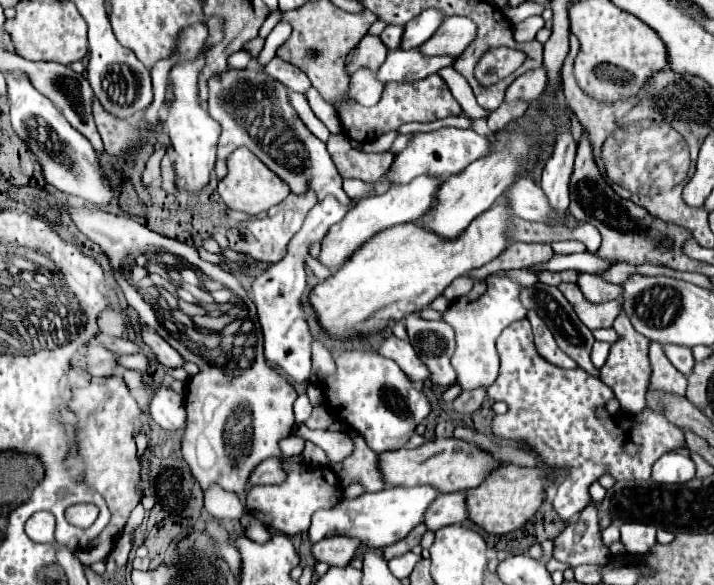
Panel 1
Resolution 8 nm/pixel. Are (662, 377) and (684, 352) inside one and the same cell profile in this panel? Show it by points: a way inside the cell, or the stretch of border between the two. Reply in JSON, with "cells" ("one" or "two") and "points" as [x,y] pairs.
{"cells":"two","points":[[663,346],[663,351],[665,352],[667,359],[675,366],[675,369],[678,369],[683,375],[686,376]]}

